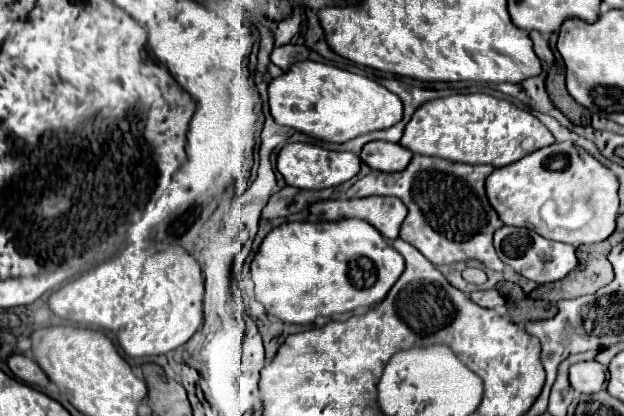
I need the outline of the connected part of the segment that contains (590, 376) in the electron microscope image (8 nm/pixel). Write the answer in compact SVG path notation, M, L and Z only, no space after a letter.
M582 361L570 367L570 385L578 393L600 393L606 389L608 367L598 361Z

